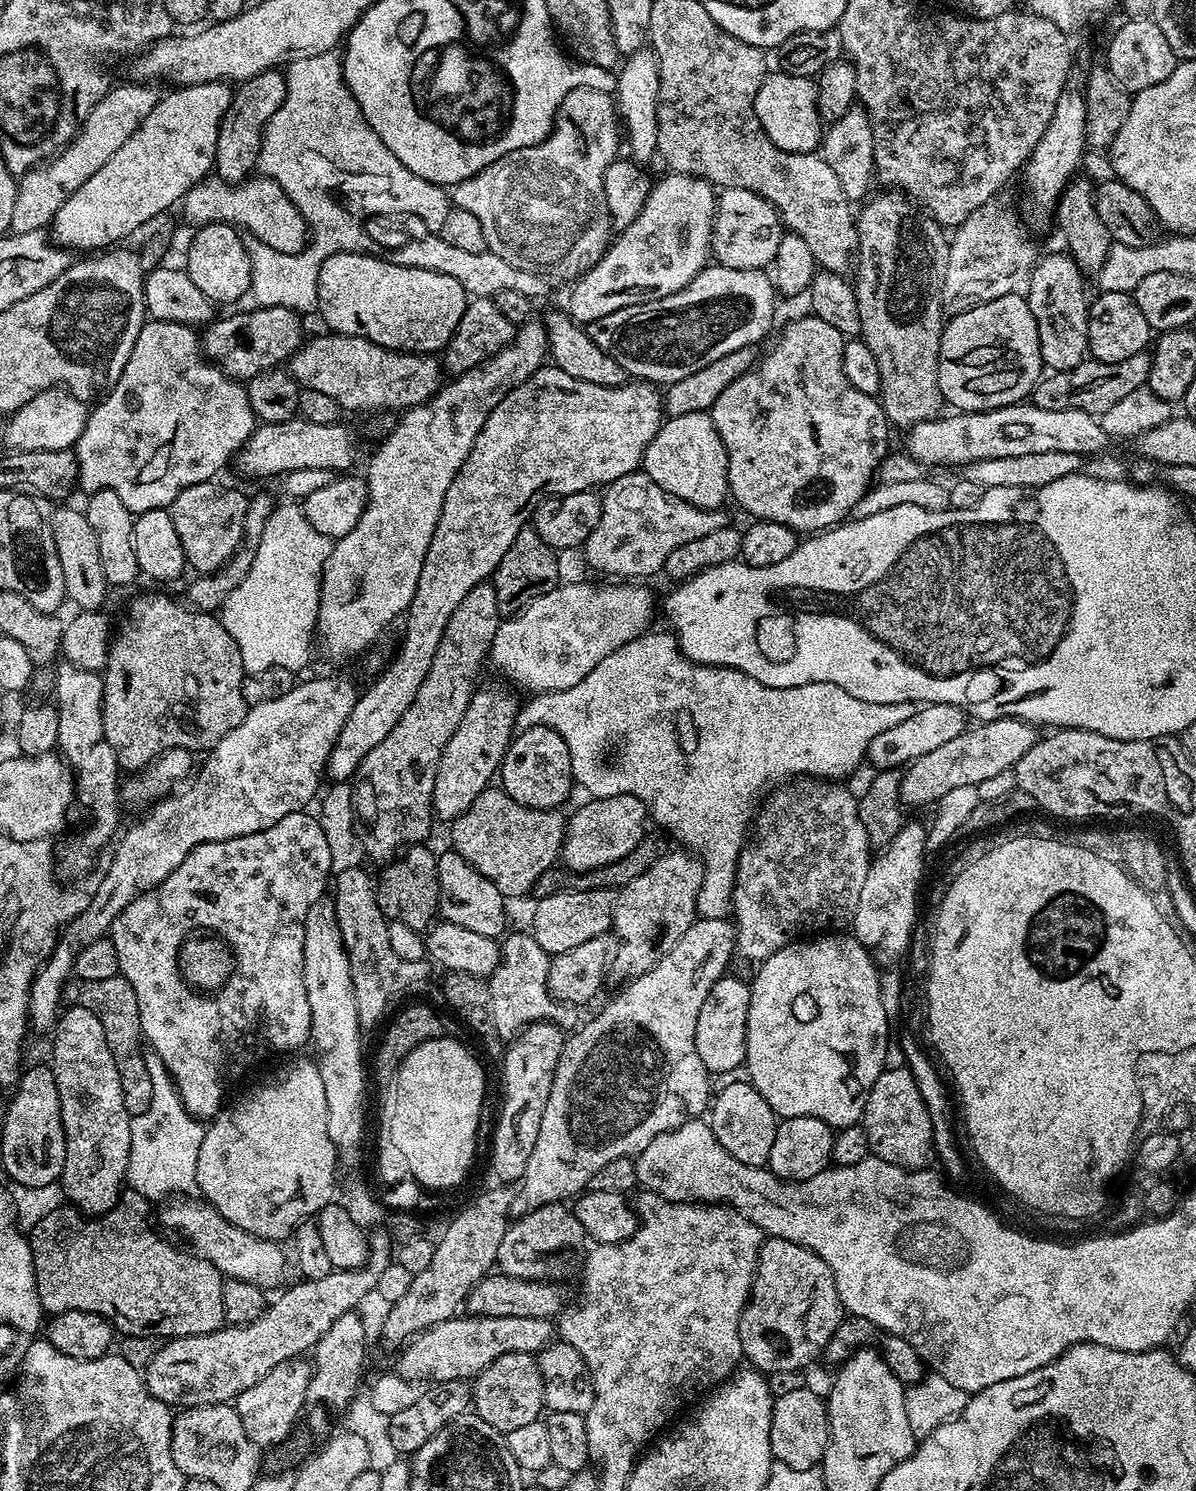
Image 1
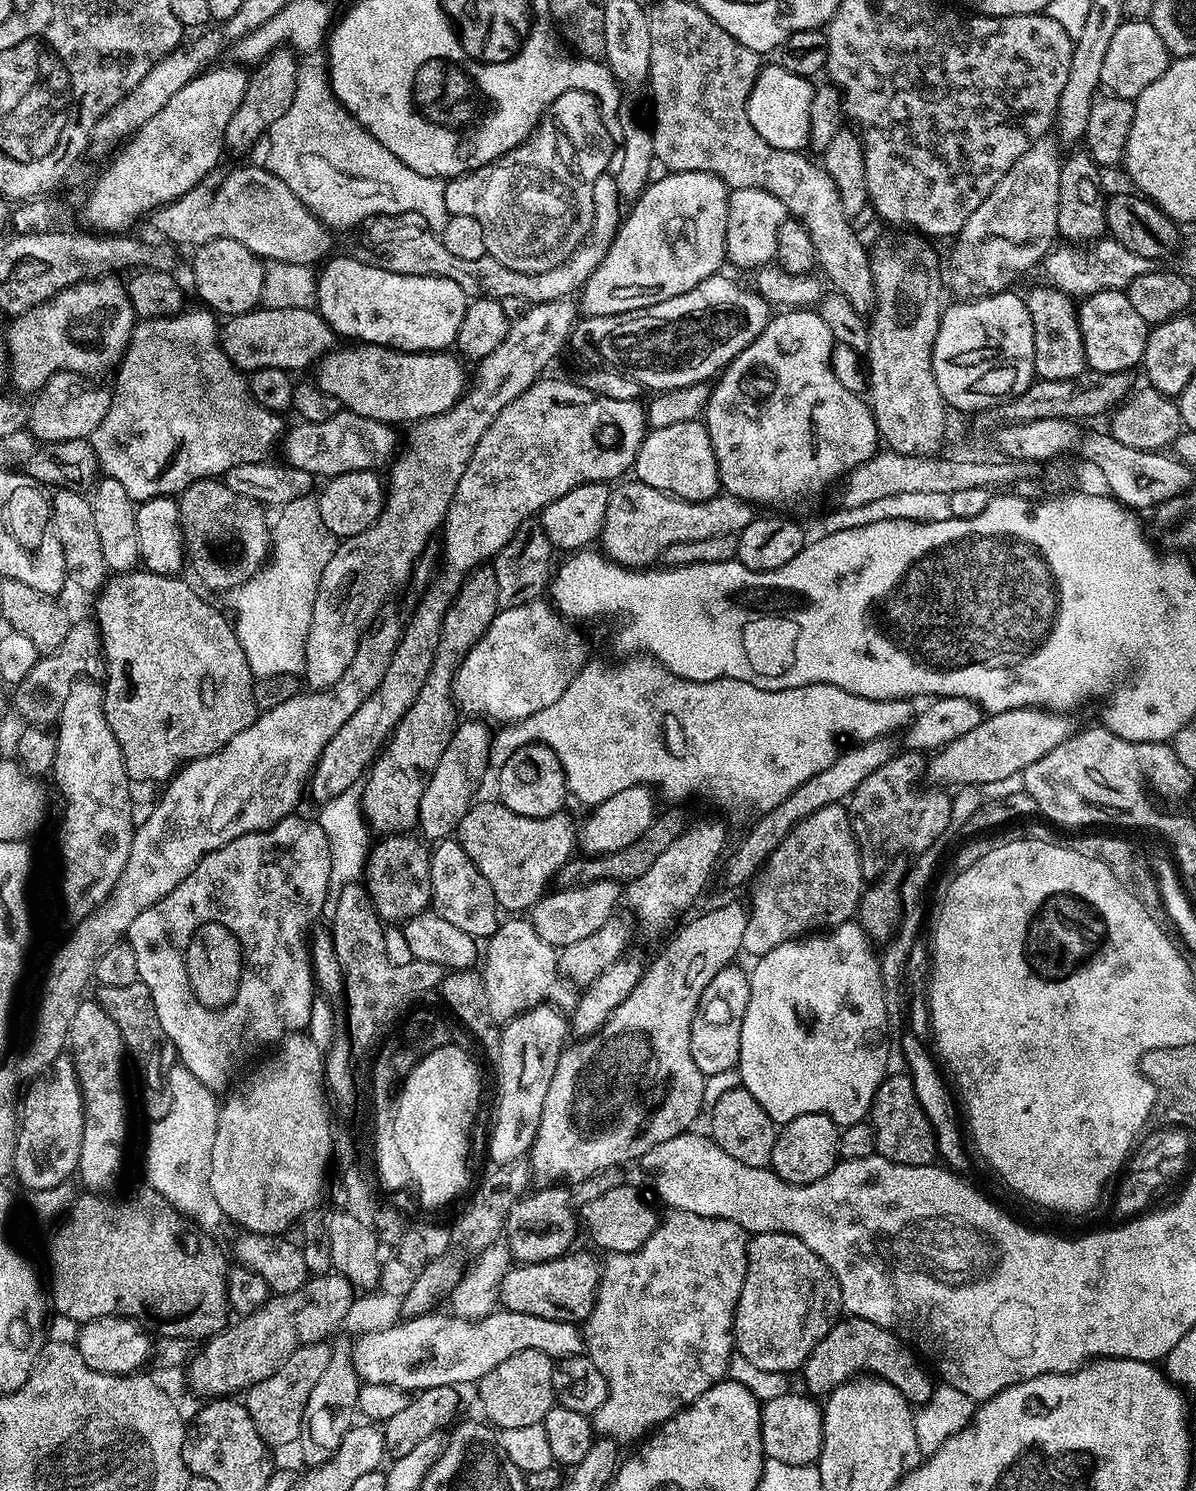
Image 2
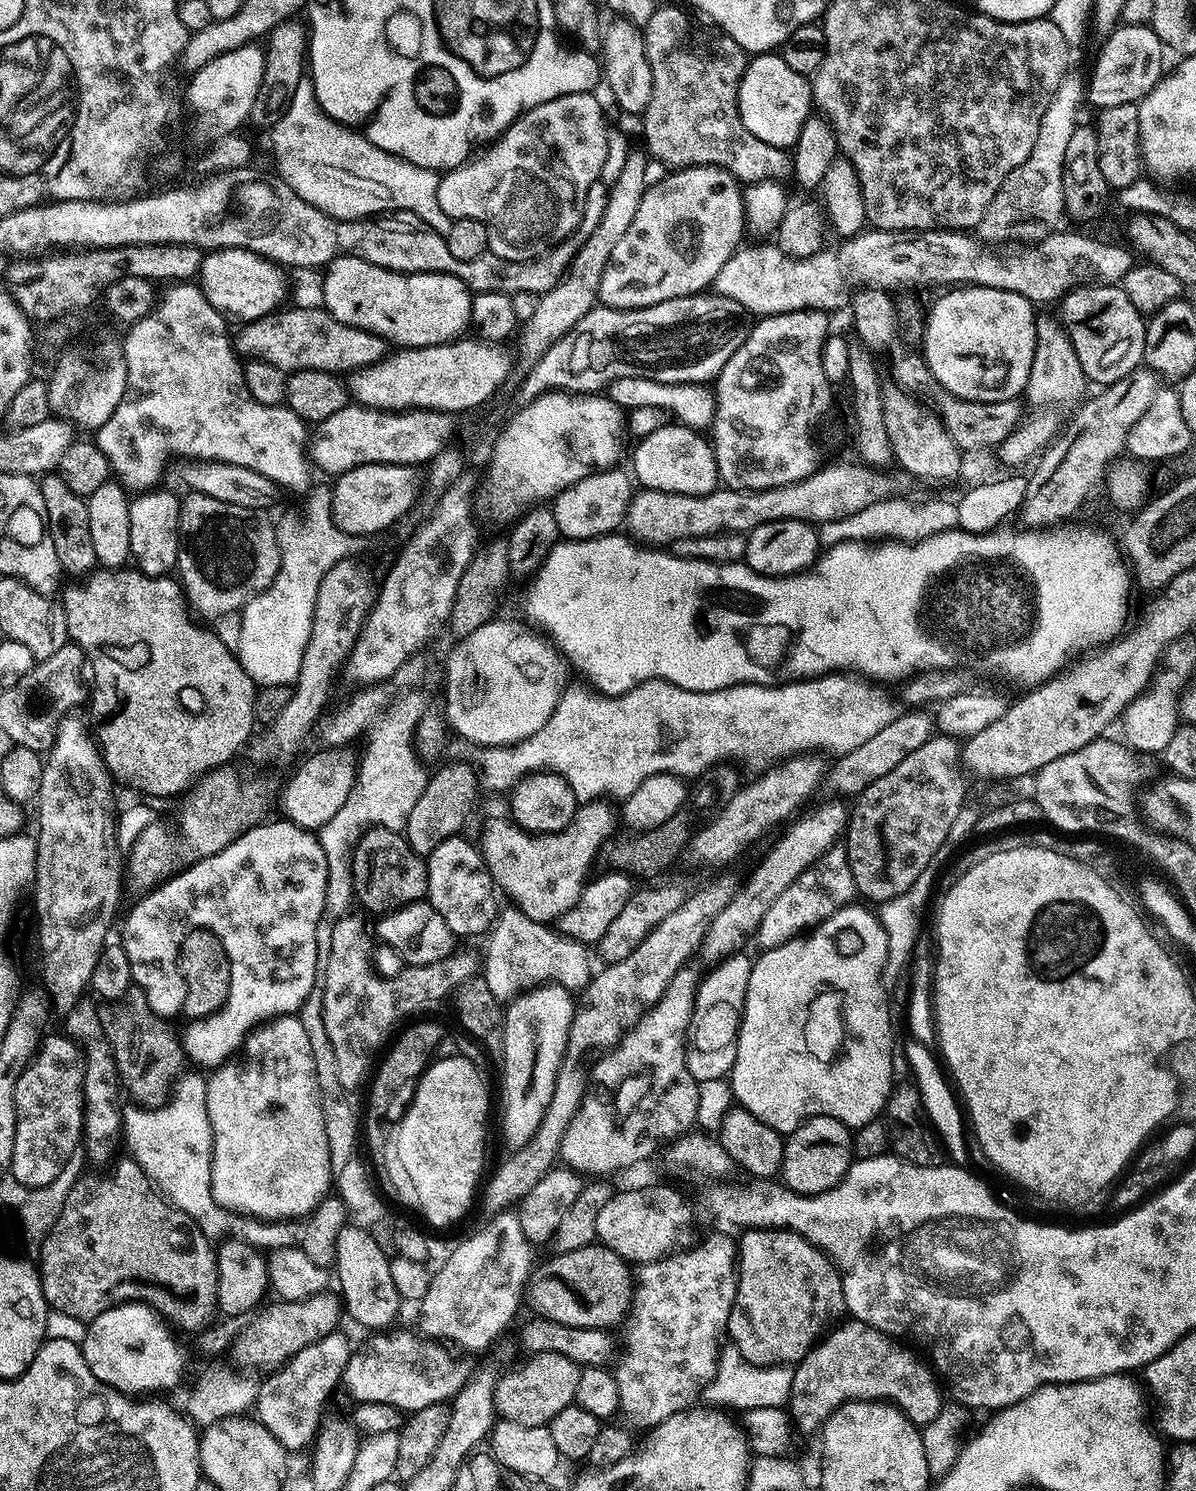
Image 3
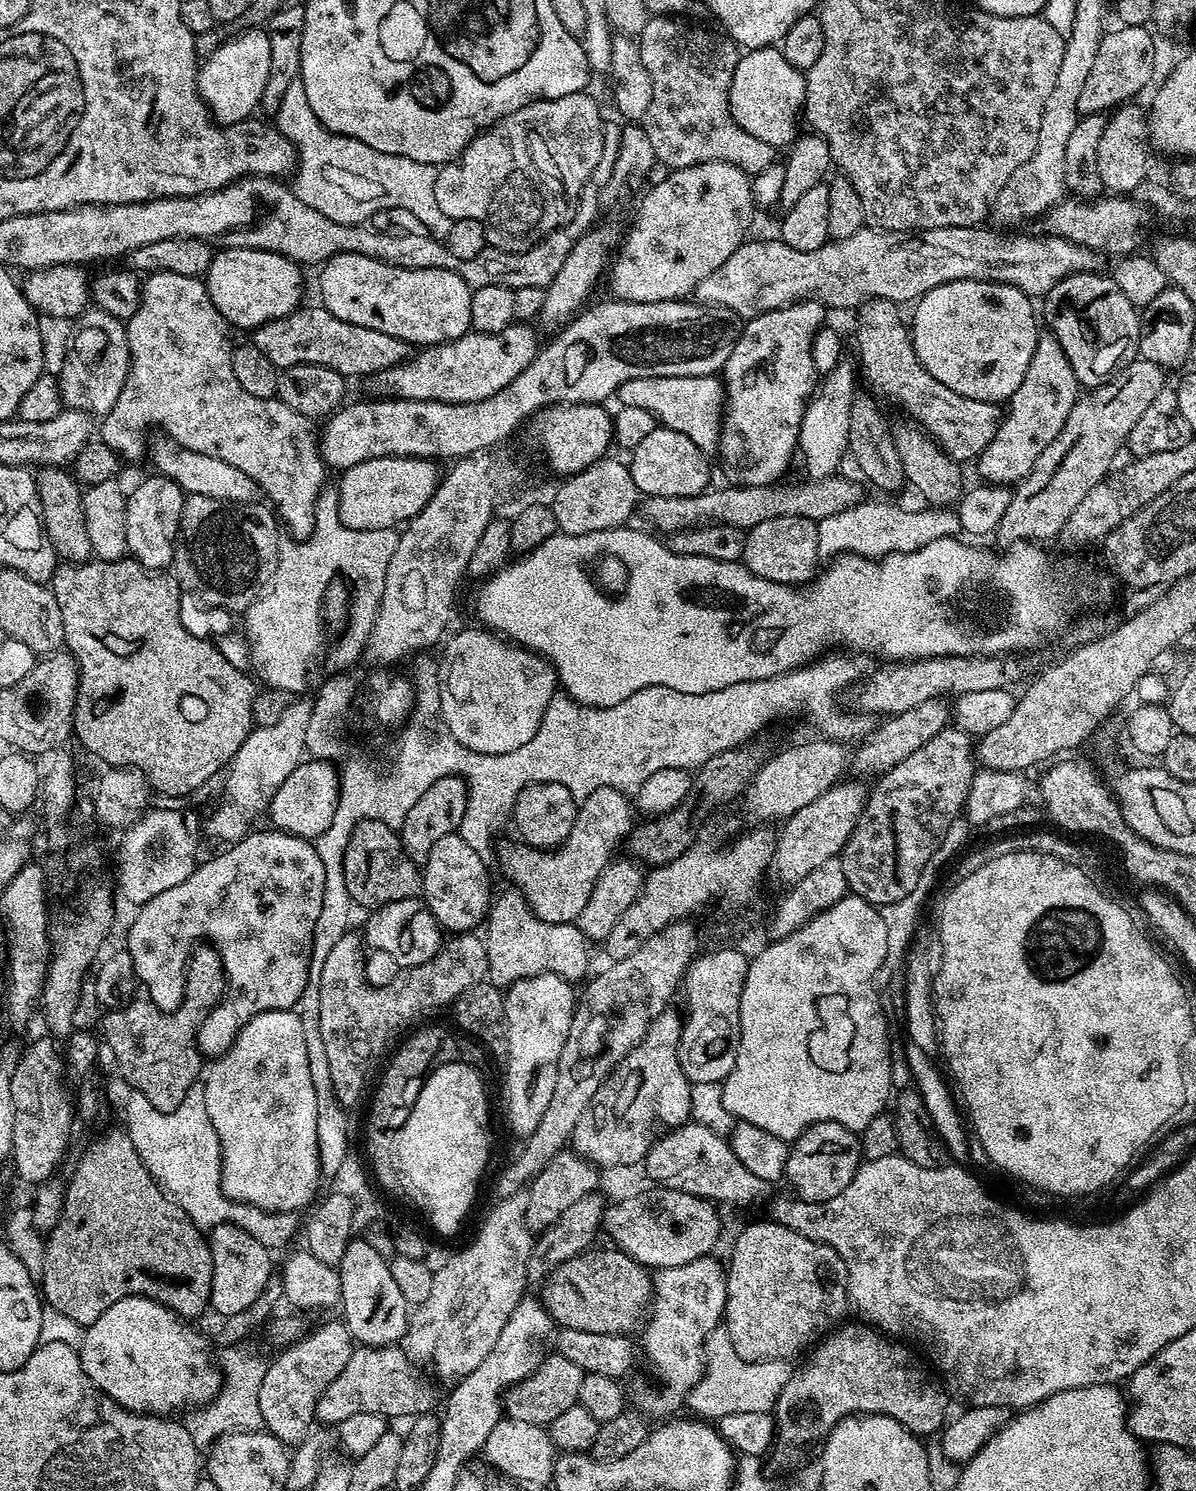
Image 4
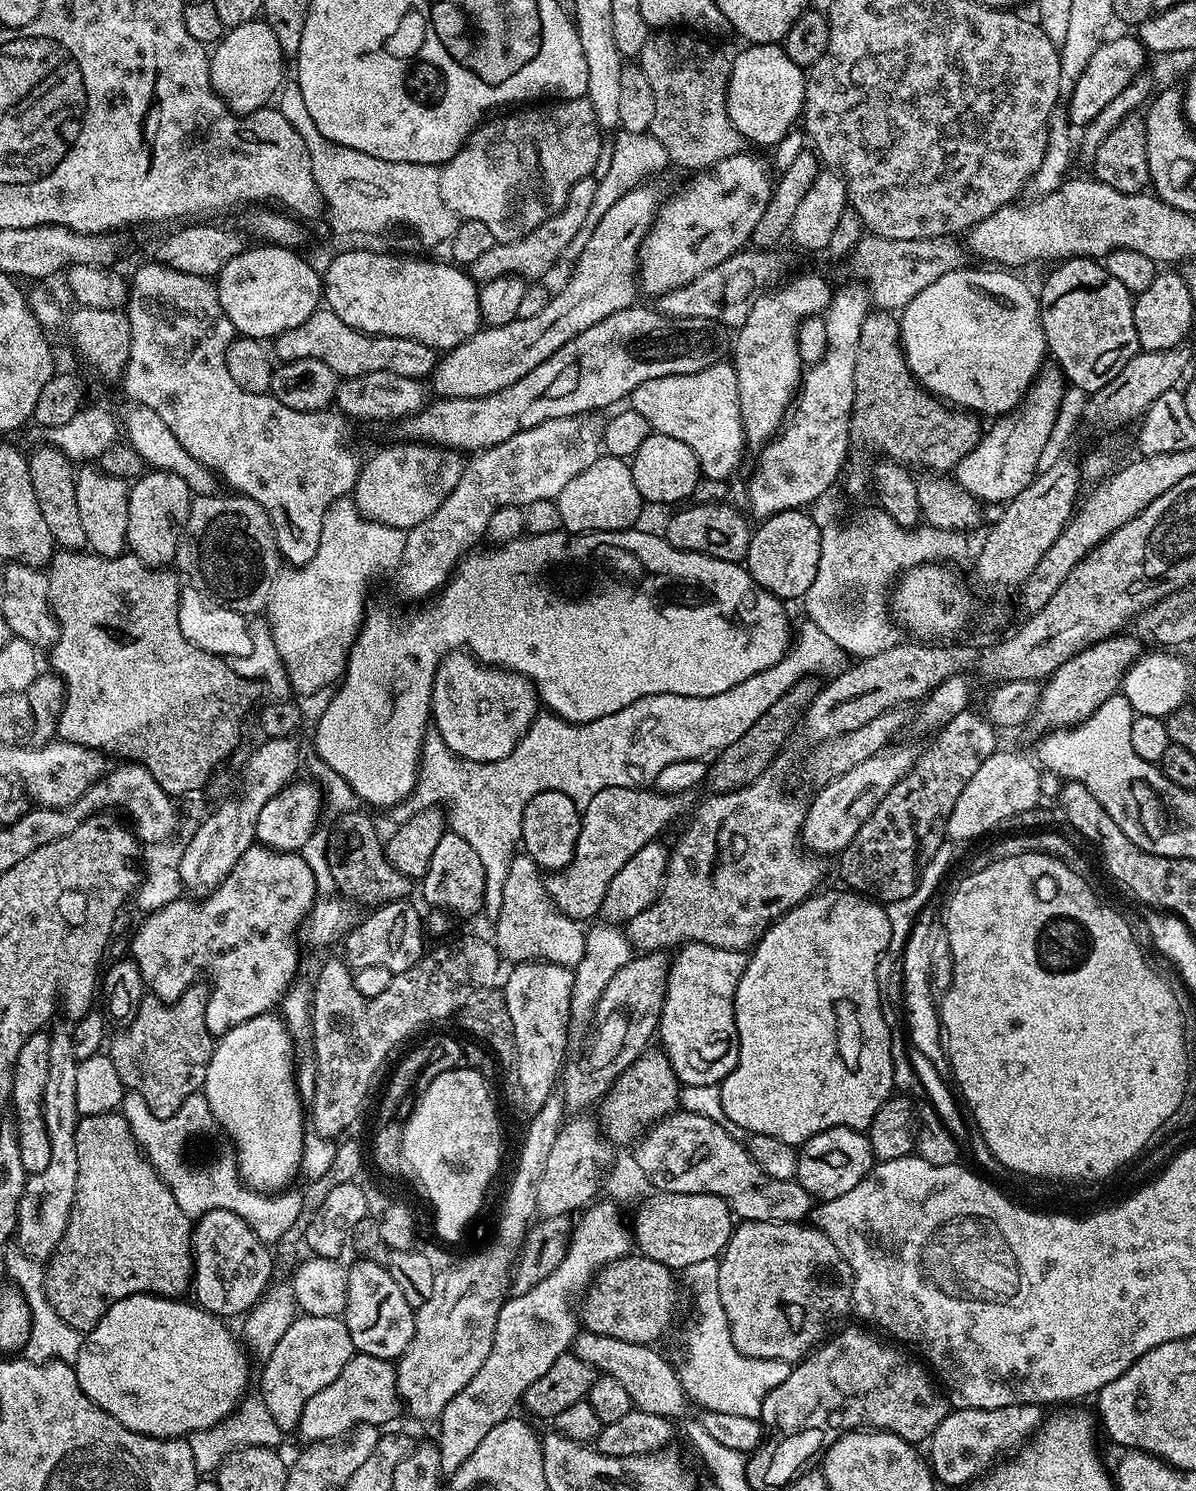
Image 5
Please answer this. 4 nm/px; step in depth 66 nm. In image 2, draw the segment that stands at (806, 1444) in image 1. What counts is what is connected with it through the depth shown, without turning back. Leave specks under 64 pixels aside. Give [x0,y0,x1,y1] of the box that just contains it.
[761,1390,824,1466]

